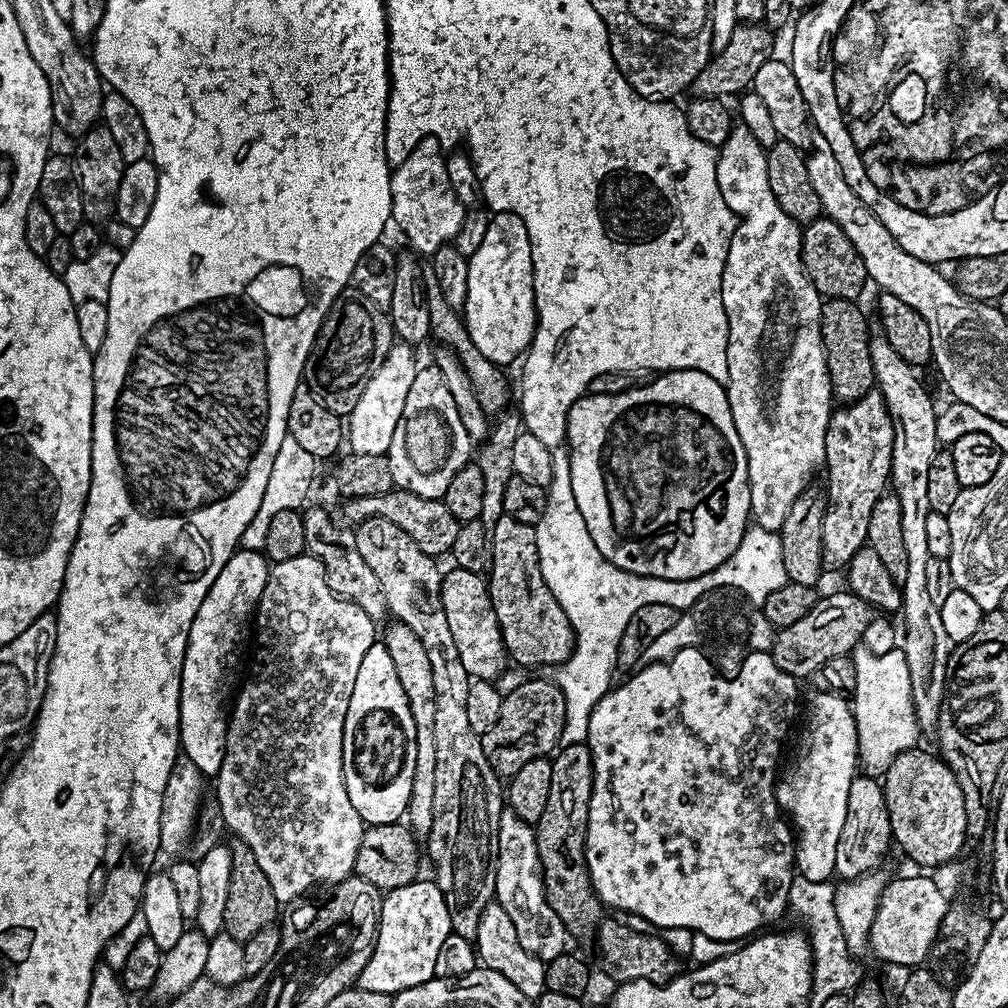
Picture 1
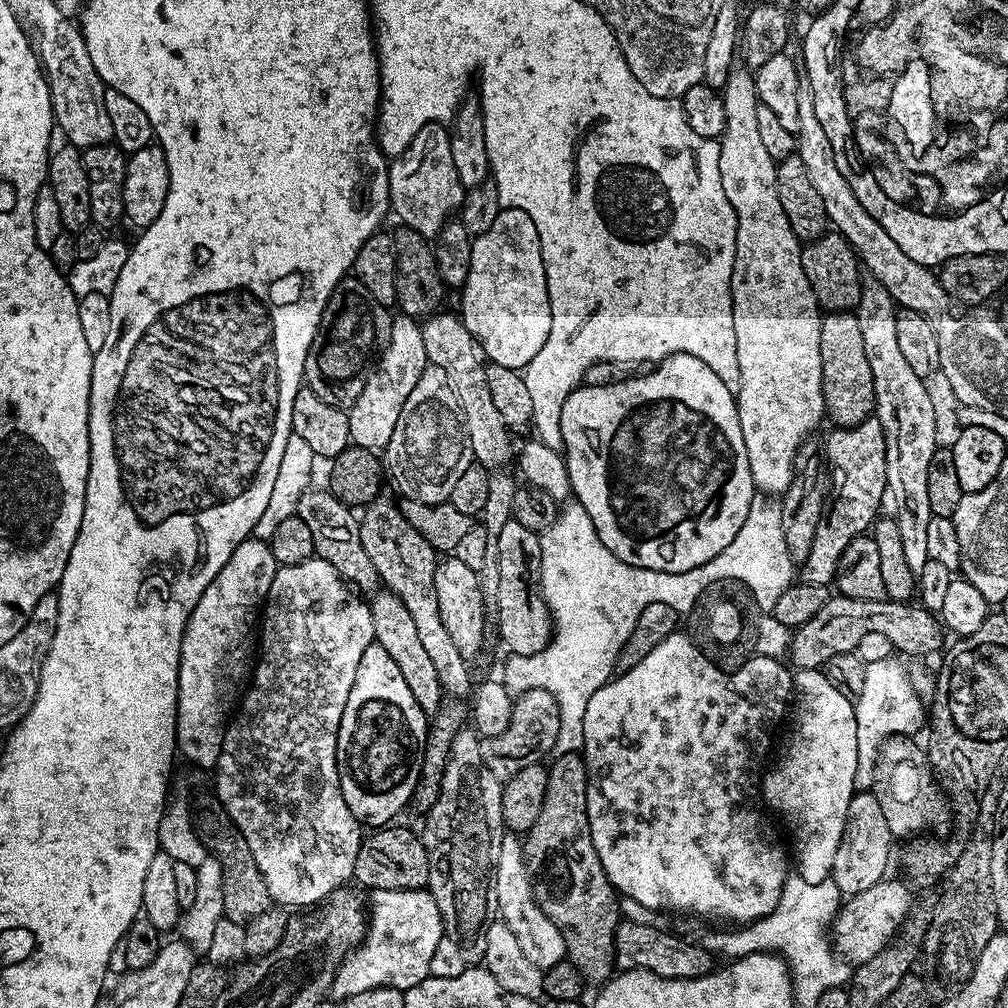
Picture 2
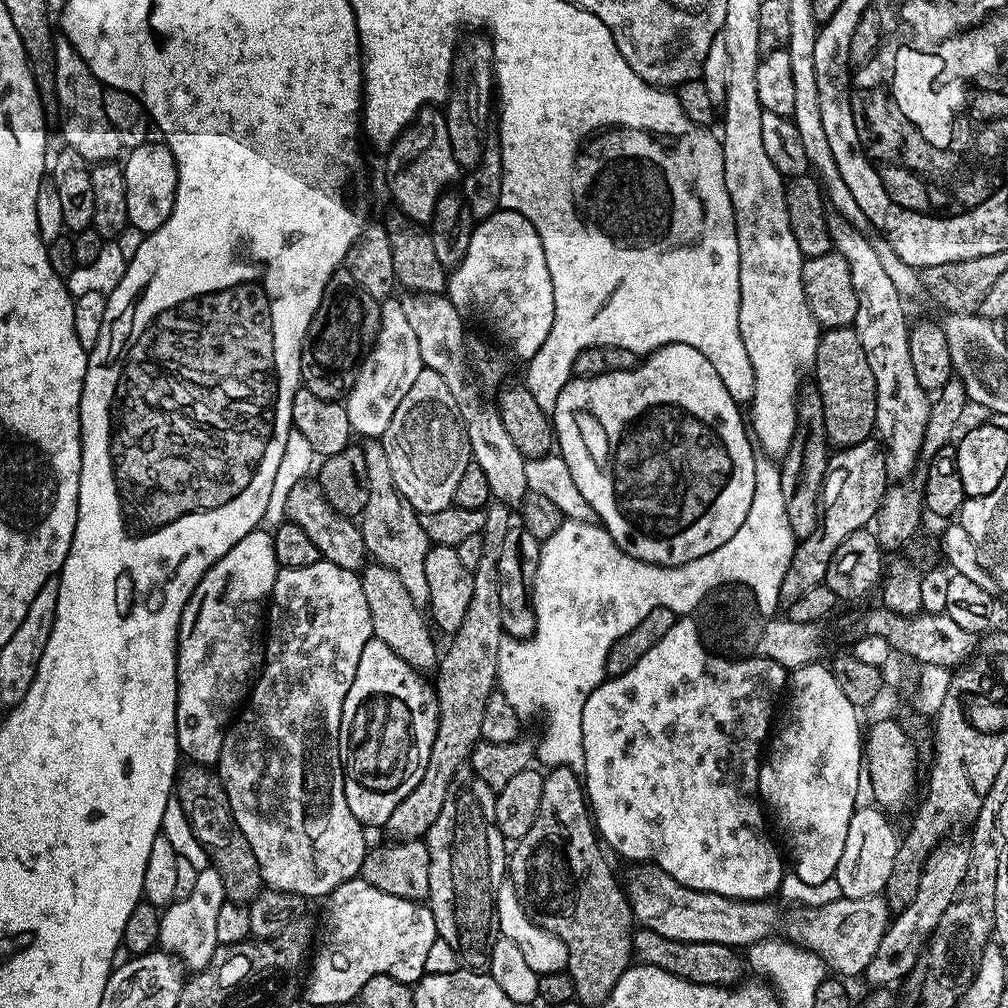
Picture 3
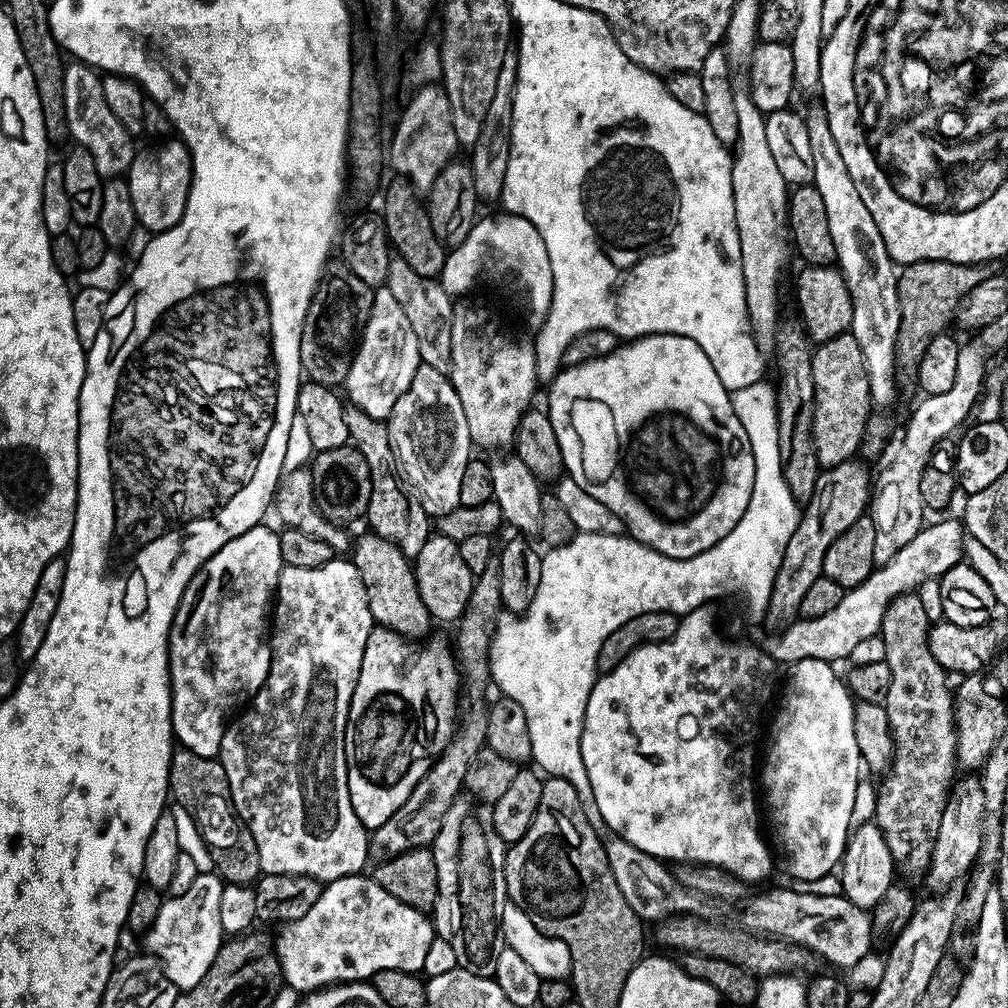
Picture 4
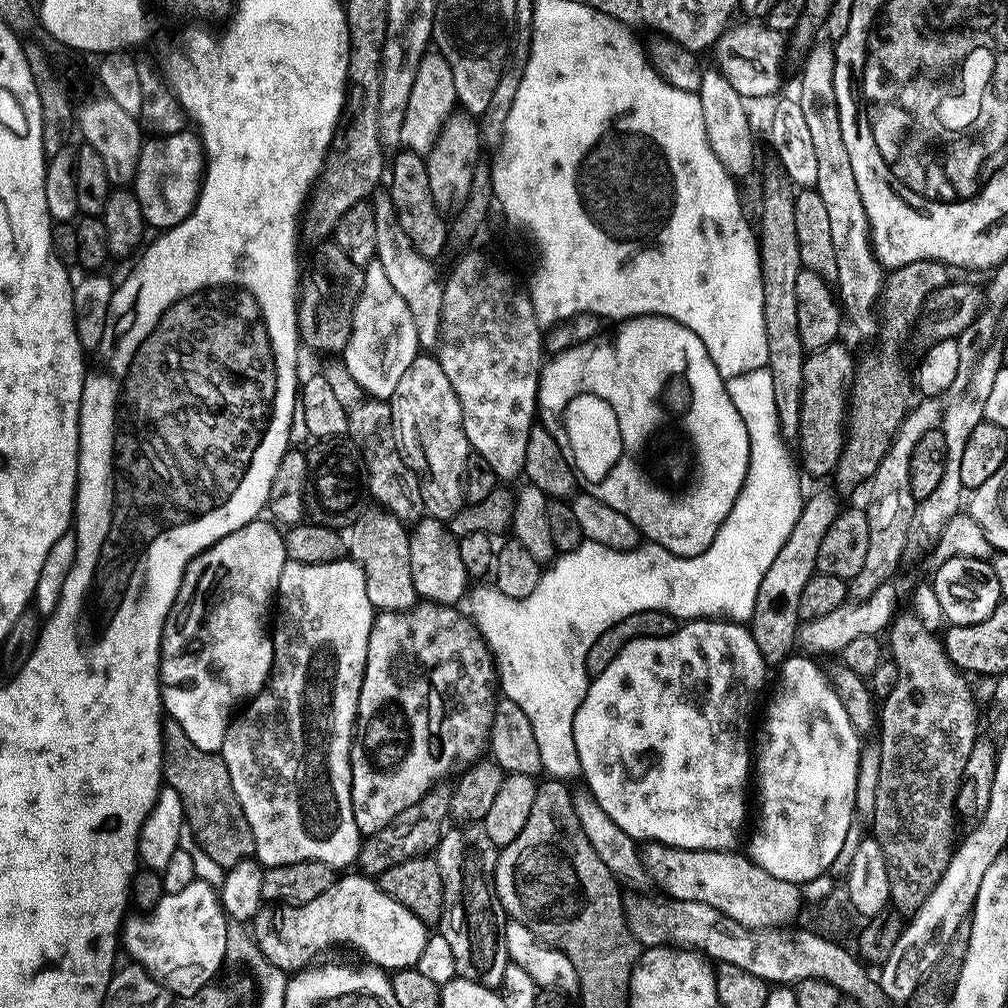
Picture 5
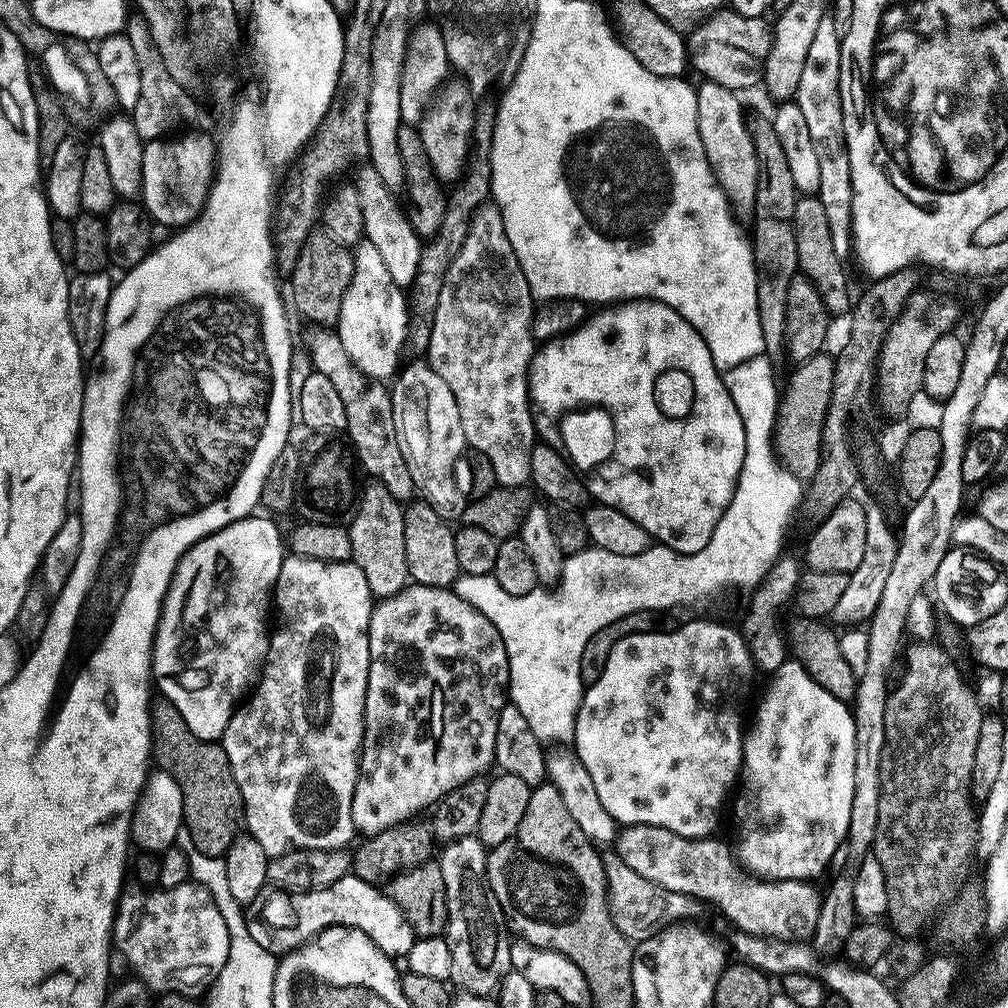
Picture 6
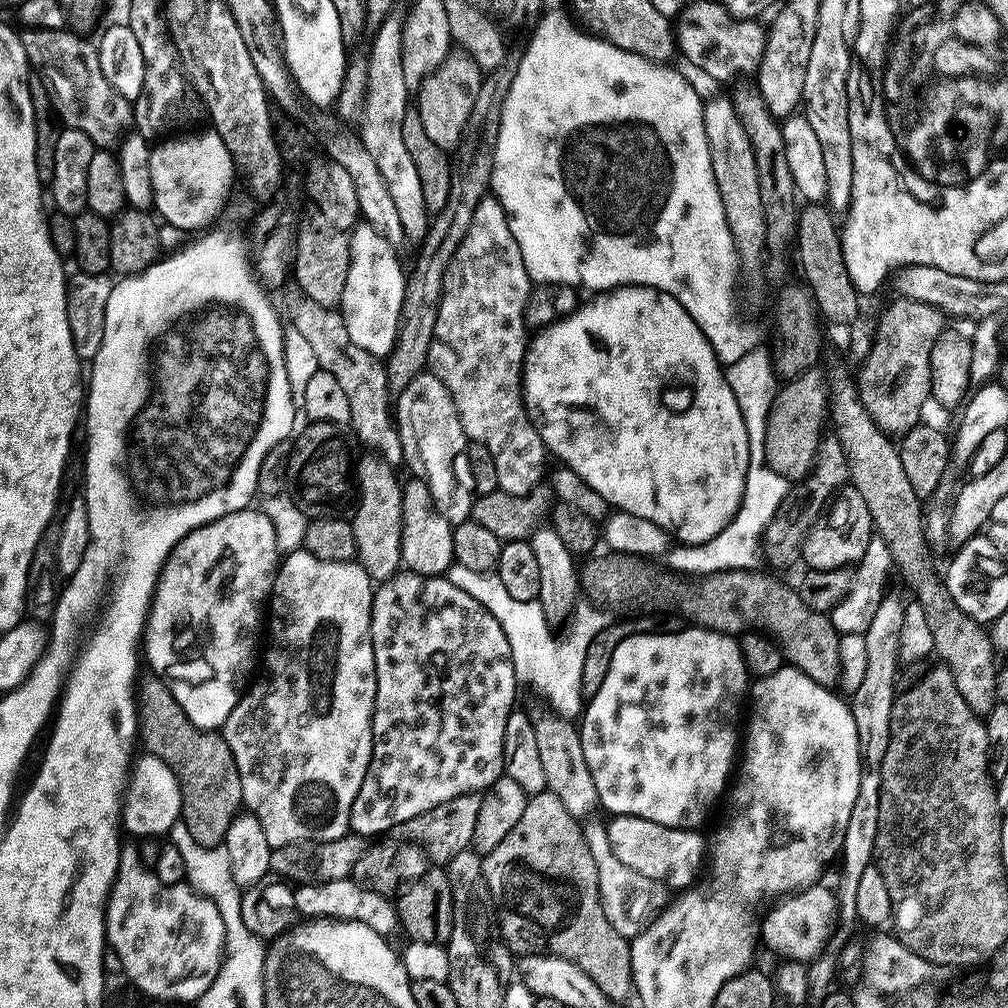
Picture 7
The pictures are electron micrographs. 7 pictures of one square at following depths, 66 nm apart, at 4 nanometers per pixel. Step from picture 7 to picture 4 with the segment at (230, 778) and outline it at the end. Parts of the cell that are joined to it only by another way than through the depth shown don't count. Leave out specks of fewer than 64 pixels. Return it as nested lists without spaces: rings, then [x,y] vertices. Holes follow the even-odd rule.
[[[177,747],[170,758],[168,790],[171,799],[176,800],[175,803],[184,808],[196,823],[197,830],[208,843],[212,867],[225,884],[251,885],[260,879],[262,873],[258,862],[258,846],[254,846],[250,830],[236,815],[230,782],[217,757],[202,758],[202,754],[194,754],[194,750]]]

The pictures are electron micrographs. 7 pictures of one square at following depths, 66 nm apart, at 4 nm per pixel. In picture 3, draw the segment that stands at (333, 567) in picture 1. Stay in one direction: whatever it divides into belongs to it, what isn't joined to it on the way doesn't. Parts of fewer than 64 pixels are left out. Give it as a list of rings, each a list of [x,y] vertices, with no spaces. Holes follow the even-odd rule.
[[[309,478],[298,482],[294,490],[290,490],[290,498],[286,498],[285,517],[291,523],[302,526],[306,534],[310,534],[310,542],[318,546],[323,559],[334,562],[334,566],[342,566],[342,570],[350,570],[359,573],[366,564],[364,539],[360,533],[360,525],[355,519],[343,516],[336,512],[334,506],[320,492],[320,481]]]

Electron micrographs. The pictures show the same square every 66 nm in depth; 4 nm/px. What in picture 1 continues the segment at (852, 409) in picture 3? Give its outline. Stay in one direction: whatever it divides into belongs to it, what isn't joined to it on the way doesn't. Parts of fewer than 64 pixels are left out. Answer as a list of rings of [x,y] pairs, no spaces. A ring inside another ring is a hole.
[[[825,299],[820,305],[820,333],[826,354],[832,395],[837,401],[851,402],[873,391],[876,383],[874,362],[870,358],[873,333],[868,332],[868,320],[855,300]]]

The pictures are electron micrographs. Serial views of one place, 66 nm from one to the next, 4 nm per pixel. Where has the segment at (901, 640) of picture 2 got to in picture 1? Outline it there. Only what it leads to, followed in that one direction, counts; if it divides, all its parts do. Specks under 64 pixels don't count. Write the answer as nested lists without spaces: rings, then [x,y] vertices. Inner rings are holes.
[[[847,590],[832,592],[829,596],[821,595],[814,610],[810,610],[806,618],[775,633],[770,654],[786,674],[797,678],[811,678],[832,658],[849,655],[863,641],[866,626],[870,626],[873,618],[874,609]]]

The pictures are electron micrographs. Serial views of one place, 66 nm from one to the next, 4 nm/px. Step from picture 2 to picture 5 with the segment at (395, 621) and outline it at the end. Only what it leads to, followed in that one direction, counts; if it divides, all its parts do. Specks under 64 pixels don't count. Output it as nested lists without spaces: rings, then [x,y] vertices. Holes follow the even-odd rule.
[[[372,506],[369,512],[361,511],[347,525],[344,546],[347,555],[356,561],[366,578],[366,598],[370,598],[373,609],[380,612],[406,612],[418,603],[414,578],[410,574],[409,535],[409,529],[403,521],[378,506]]]

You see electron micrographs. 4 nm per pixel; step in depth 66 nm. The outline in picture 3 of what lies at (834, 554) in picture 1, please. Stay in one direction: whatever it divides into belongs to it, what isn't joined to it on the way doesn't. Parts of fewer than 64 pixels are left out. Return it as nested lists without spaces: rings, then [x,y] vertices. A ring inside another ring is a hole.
[[[875,439],[862,440],[854,446],[831,453],[828,476],[824,479],[824,489],[820,491],[820,517],[816,519],[812,533],[797,543],[786,578],[782,578],[780,598],[785,605],[792,604],[794,598],[799,598],[806,590],[823,584],[830,558],[834,558],[834,550],[838,550],[838,546],[842,546],[854,530],[868,528],[877,519],[877,512],[889,487],[888,461]]]

